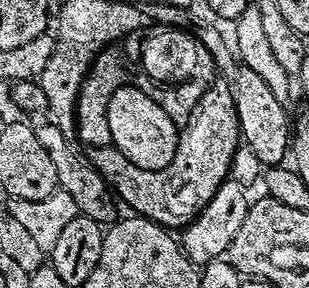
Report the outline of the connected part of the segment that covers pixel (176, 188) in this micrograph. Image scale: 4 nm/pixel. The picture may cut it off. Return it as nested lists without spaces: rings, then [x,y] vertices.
[[[222,79],[215,80],[179,132],[176,155],[168,167],[160,169],[137,167],[124,154],[111,146],[93,146],[87,157],[101,173],[111,190],[135,214],[170,227],[174,217],[192,219],[212,199],[230,172],[232,155],[241,144],[239,117],[235,110],[234,89]]]

